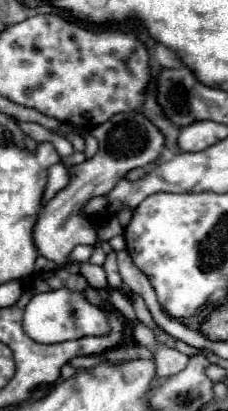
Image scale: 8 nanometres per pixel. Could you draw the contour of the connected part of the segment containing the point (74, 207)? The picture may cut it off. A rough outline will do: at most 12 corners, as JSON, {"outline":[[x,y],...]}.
{"outline":[[141,113],[91,129],[93,159],[37,215],[37,253],[67,265],[97,233],[79,209],[135,167],[155,163],[165,135]]}

